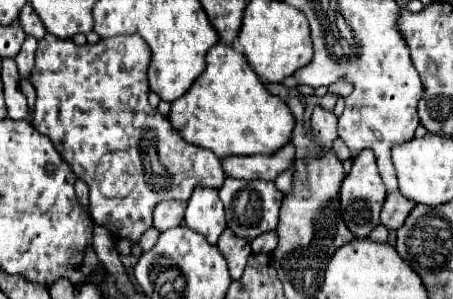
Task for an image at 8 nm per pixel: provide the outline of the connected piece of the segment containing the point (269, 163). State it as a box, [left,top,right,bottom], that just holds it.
[221,143,295,181]

